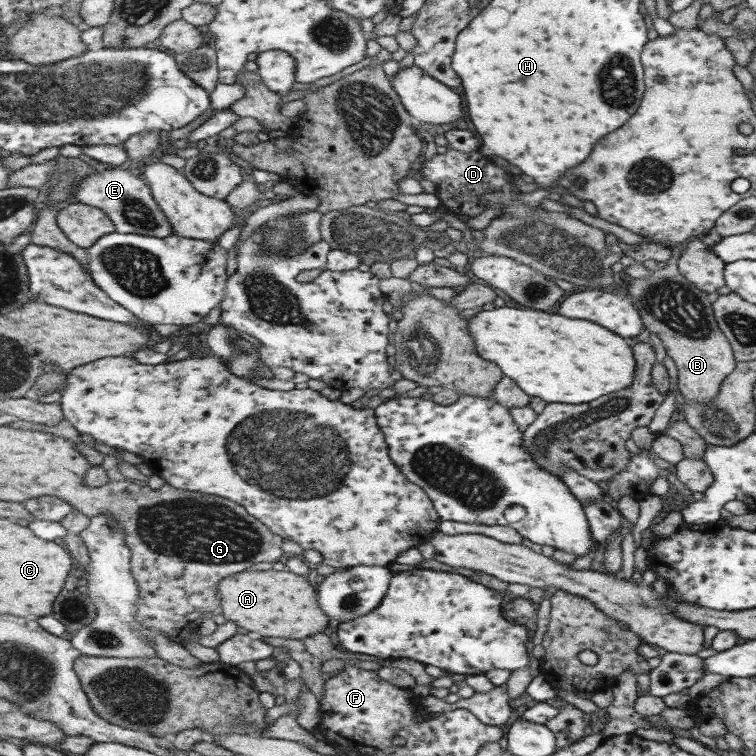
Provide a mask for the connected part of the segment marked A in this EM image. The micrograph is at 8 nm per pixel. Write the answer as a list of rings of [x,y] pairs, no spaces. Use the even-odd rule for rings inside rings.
[[[288,570],[277,572],[246,571],[219,584],[222,598],[220,612],[225,621],[237,623],[251,634],[299,639],[322,633],[329,626],[329,616],[322,610],[318,589],[312,577],[303,577]]]

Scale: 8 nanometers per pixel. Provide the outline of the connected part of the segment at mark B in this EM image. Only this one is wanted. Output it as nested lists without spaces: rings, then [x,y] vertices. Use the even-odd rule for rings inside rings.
[[[684,243],[670,248],[670,257],[662,268],[651,270],[650,274],[641,278],[633,278],[629,281],[626,294],[638,309],[642,317],[645,329],[659,337],[666,354],[673,360],[677,368],[677,388],[683,396],[683,402],[695,402],[695,404],[712,404],[713,398],[719,392],[719,384],[723,378],[735,368],[736,360],[733,358],[733,349],[729,341],[720,332],[712,313],[712,300],[715,293],[705,294],[699,288],[695,288],[687,278],[677,271],[677,260],[682,253]]]

